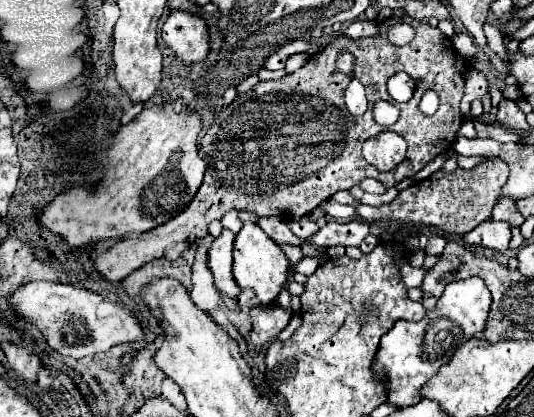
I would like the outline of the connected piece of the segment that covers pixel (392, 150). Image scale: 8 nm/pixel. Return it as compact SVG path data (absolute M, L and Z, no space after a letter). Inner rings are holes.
M383 131L364 141L362 154L377 170L391 170L401 163L407 152L403 137L392 131Z

